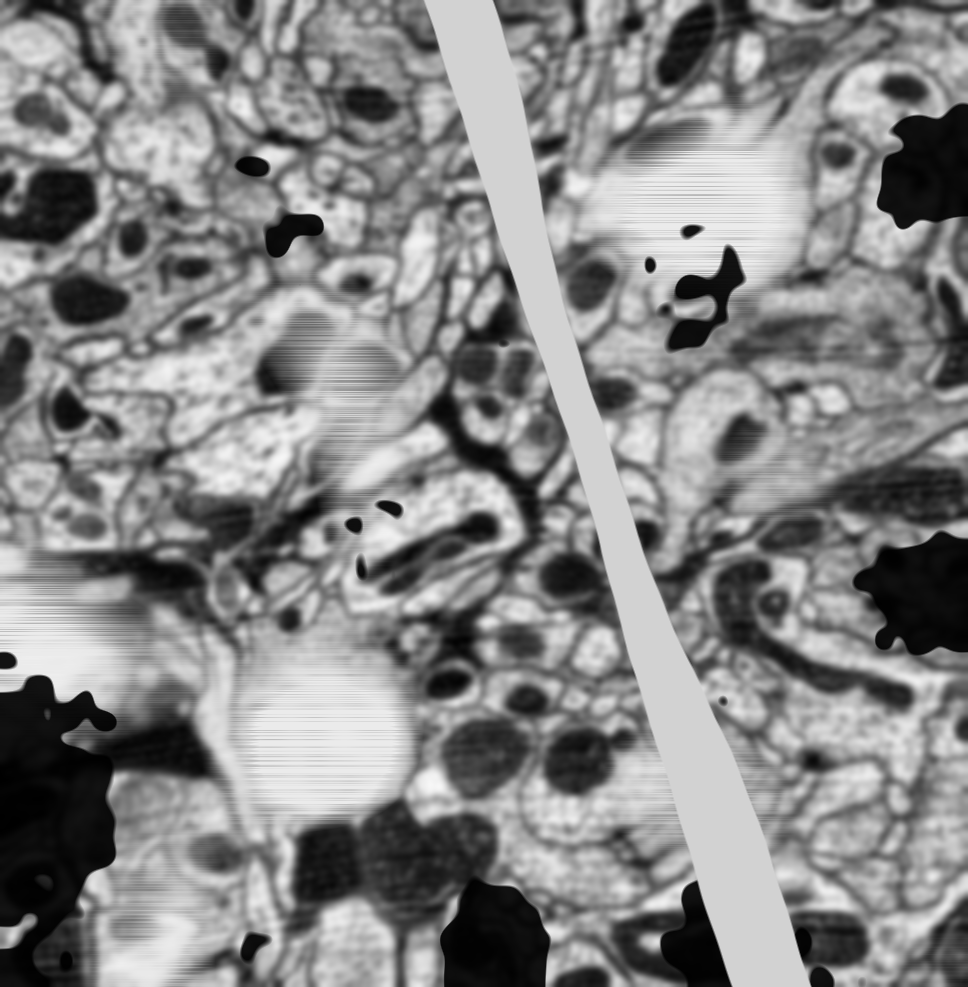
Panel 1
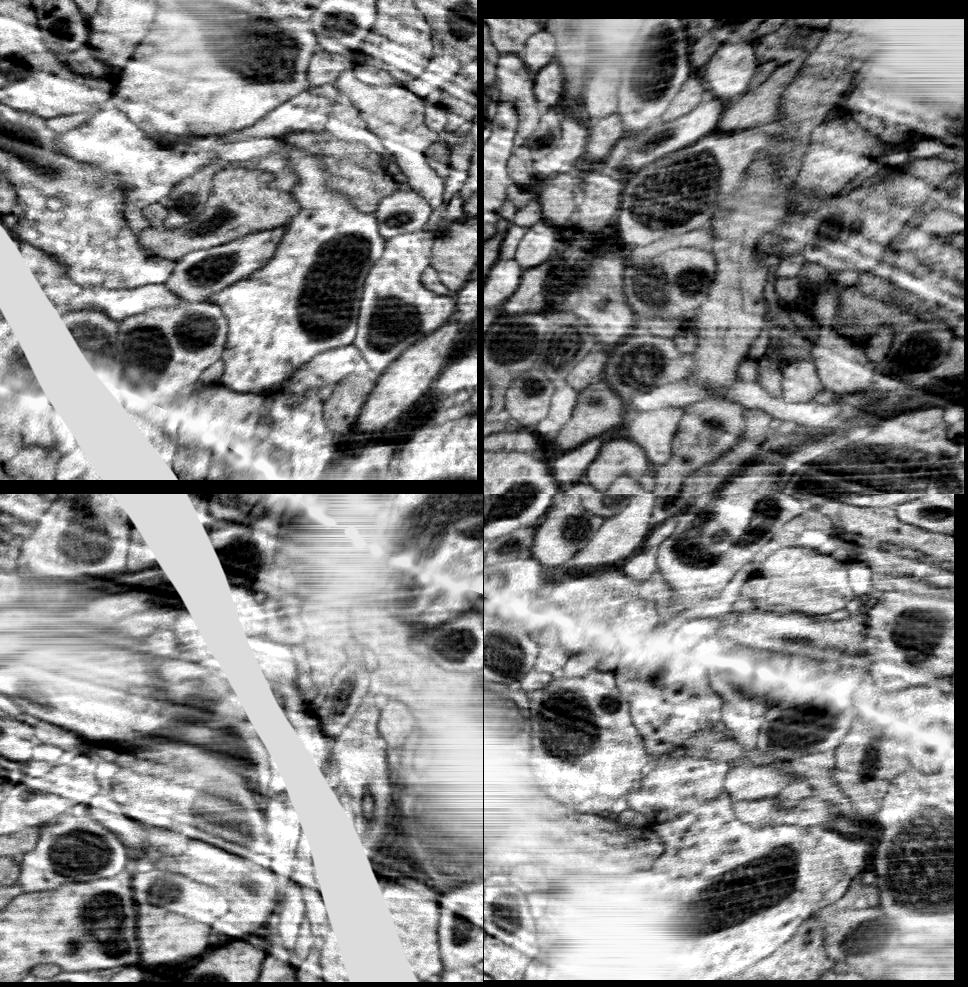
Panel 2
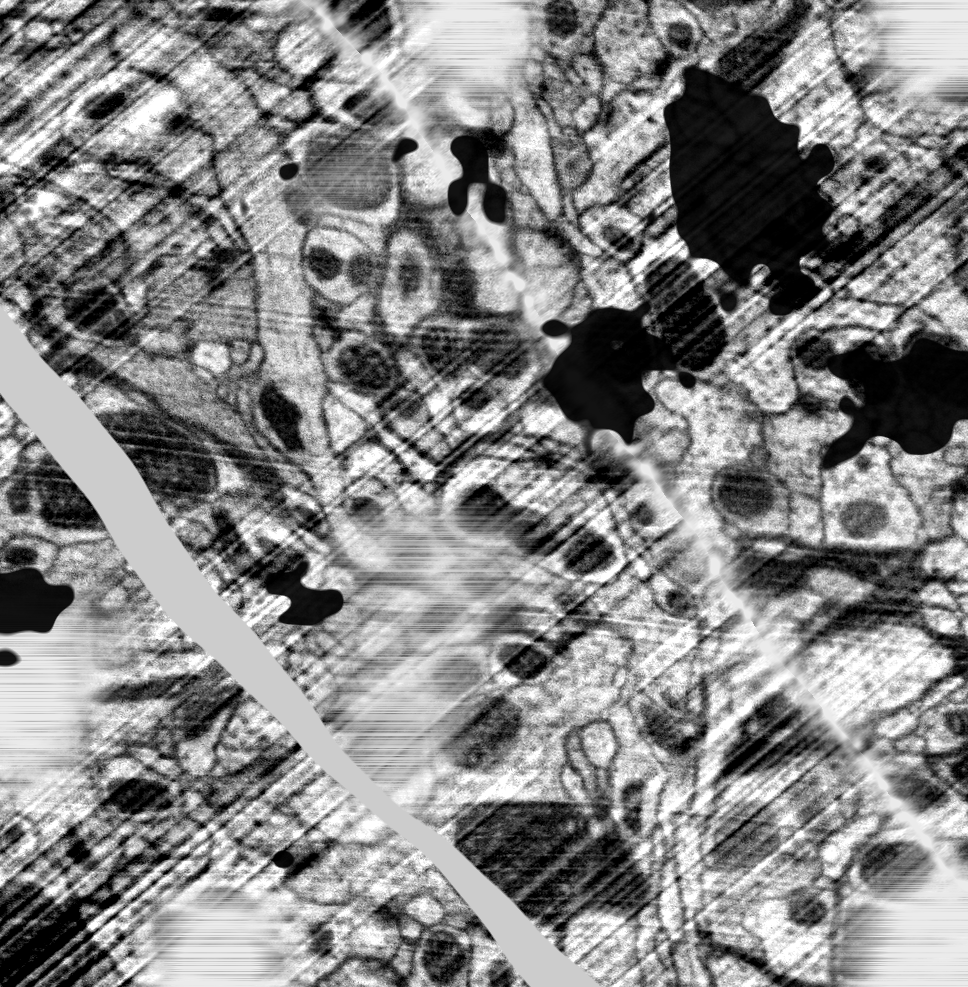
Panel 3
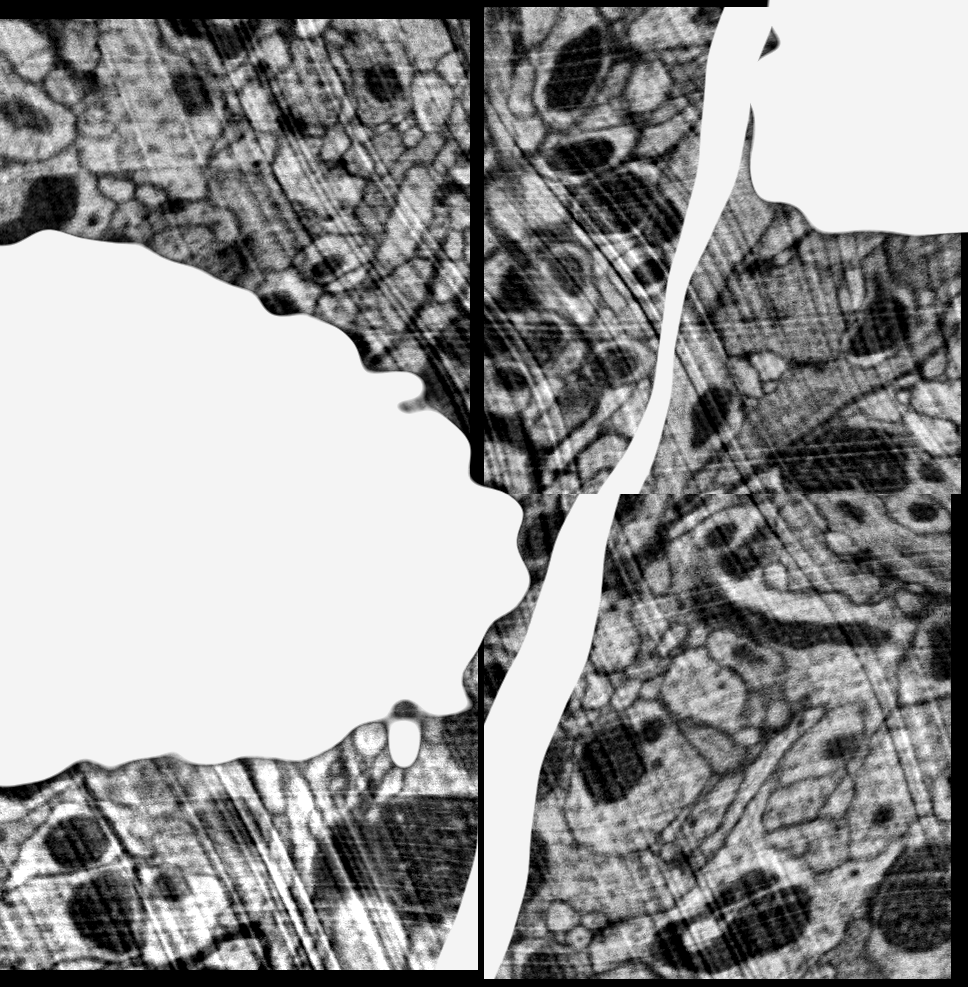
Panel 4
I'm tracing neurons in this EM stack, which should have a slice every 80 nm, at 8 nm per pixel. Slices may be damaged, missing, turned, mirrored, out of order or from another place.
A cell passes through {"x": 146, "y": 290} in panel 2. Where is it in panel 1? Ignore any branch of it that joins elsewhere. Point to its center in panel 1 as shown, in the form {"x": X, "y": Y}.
{"x": 271, "y": 359}

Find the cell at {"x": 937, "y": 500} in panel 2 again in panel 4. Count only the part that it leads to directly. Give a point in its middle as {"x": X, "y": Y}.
{"x": 914, "y": 511}

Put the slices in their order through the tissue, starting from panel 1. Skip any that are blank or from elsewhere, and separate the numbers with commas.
1, 4, 3, 2

